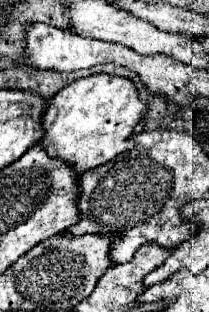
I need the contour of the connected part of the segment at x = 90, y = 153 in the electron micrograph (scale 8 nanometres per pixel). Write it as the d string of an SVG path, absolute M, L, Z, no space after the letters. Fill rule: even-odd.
M111 74L79 78L51 98L43 114L45 136L41 138L41 144L51 156L61 158L75 166L75 172L83 174L133 148L135 142L131 140L131 134L145 114L147 104L141 102L139 92L129 78Z

